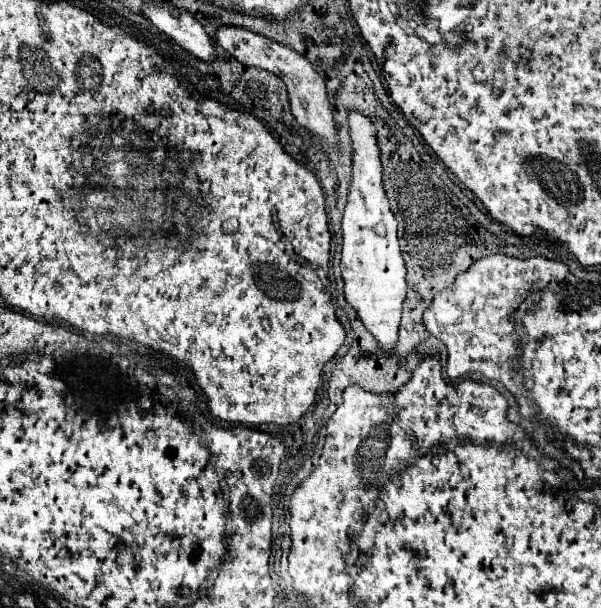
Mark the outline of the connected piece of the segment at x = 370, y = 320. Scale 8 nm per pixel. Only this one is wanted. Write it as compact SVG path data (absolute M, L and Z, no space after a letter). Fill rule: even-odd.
M349 109L349 135L353 145L353 169L347 205L341 217L341 273L345 281L345 297L357 309L365 327L377 337L381 349L391 351L397 343L397 327L407 293L405 263L397 239L397 221L383 189L383 165L375 127L363 113Z

